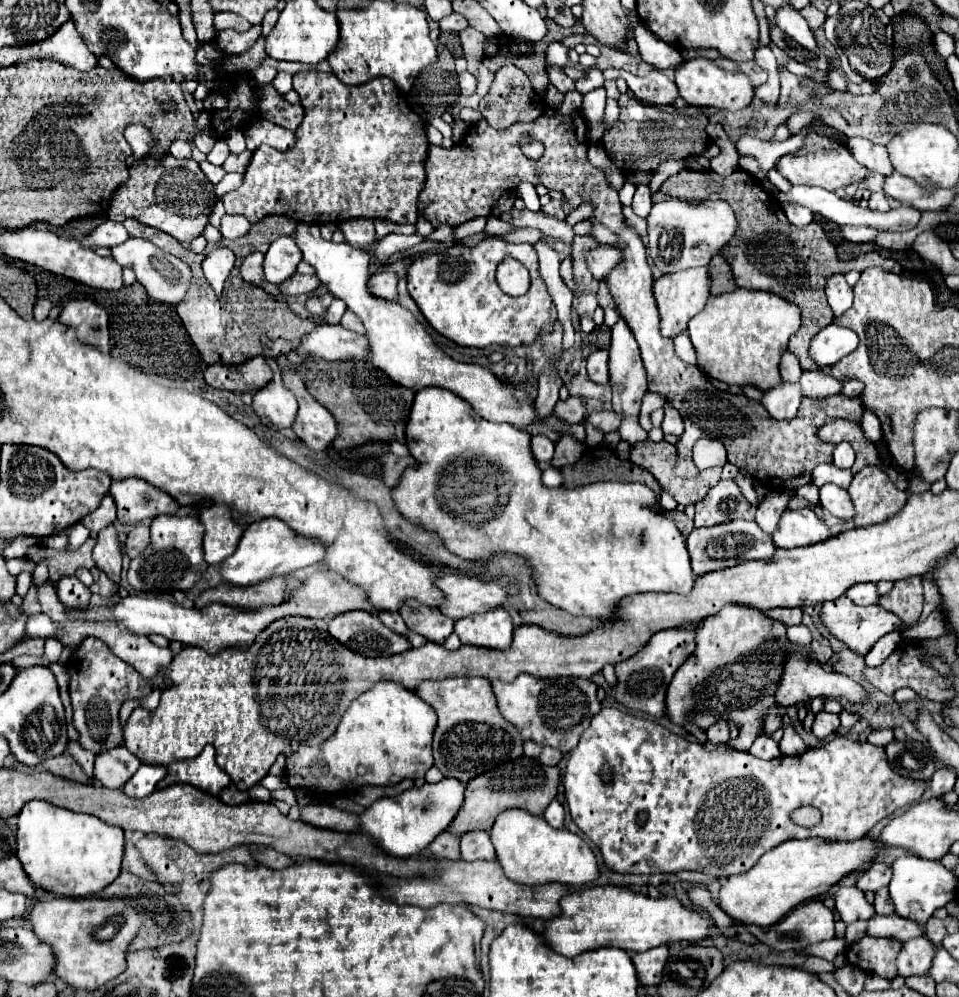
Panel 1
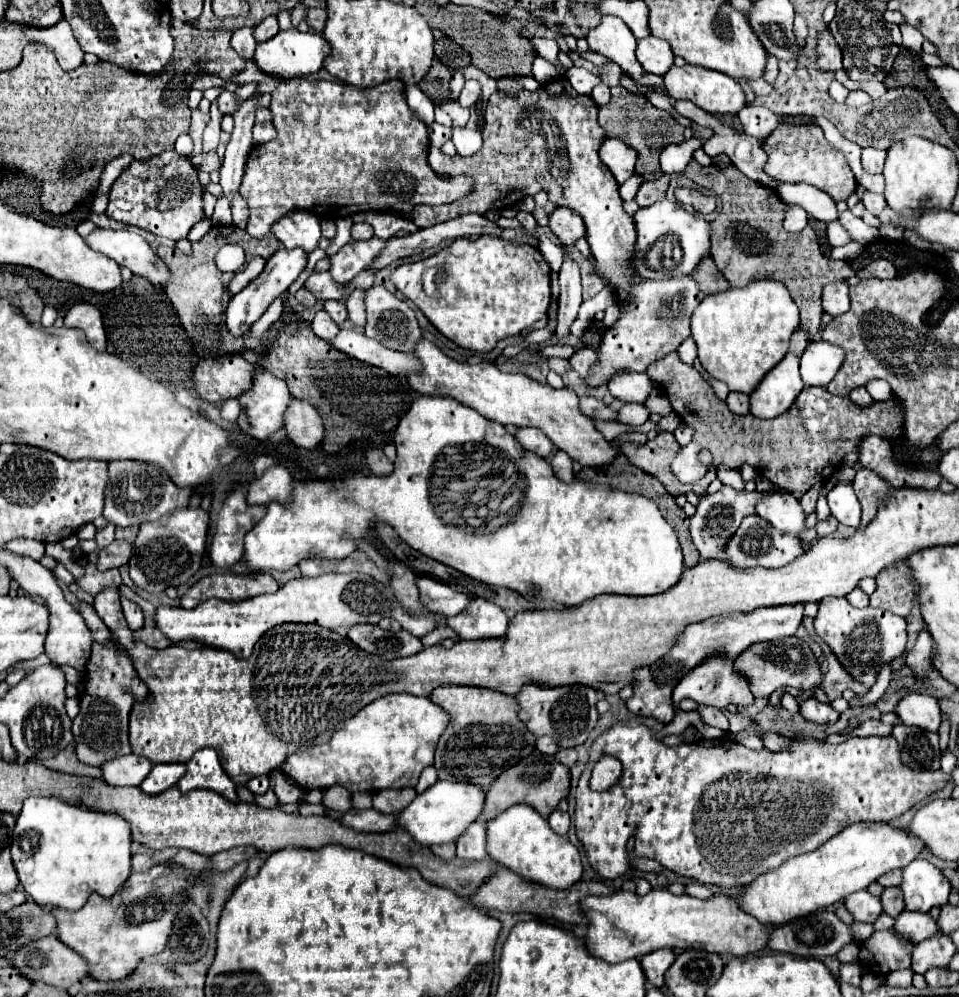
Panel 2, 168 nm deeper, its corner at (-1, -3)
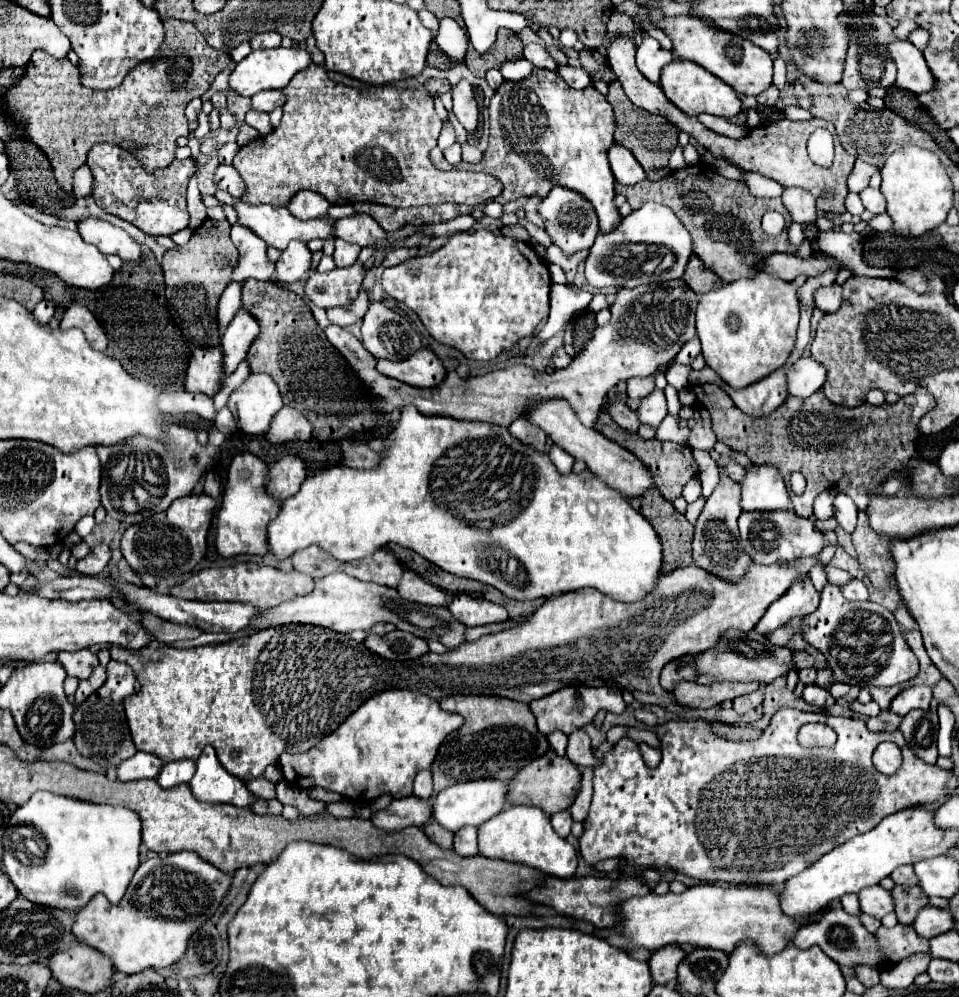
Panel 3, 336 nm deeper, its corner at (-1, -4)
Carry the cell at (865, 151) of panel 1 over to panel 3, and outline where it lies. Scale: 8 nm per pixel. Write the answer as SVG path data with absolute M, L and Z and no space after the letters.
M856 160L855 166L853 166L853 172L849 174L849 180L847 180L847 186L851 192L863 192L863 188L869 186L869 178L873 174L877 174L879 168L873 166L873 164L867 164L863 160Z

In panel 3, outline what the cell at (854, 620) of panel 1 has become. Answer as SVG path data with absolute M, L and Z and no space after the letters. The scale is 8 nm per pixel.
M827 584L823 588L819 608L813 614L803 618L803 638L811 646L815 646L819 652L823 652L823 656L829 662L829 668L833 670L835 682L843 682L849 686L859 686L859 688L895 686L895 684L915 678L917 670L919 670L919 662L917 662L915 654L911 652L909 644L905 642L905 636L903 636L893 612L889 612L881 604L875 604L869 600L867 602L849 602L843 598L839 586L833 586L833 584Z

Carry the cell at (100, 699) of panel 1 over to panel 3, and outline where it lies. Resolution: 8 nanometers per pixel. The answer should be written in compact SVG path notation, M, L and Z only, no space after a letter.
M111 660L107 664L107 682L95 694L91 694L81 706L77 706L73 714L73 722L75 722L73 740L81 756L91 758L101 768L111 768L137 752L123 718L123 700L135 694L137 690L139 690L139 682L135 680L135 674L131 672L131 668L123 662Z

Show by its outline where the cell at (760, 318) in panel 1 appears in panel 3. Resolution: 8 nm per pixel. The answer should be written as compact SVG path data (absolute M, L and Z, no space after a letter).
M759 272L755 278L741 278L735 282L725 284L719 290L711 290L703 296L699 296L697 306L697 336L701 340L703 358L709 368L713 368L731 388L741 390L749 384L769 376L777 368L785 364L789 358L793 344L795 344L795 332L799 324L799 302L796 292L808 279L805 275L797 277L793 284L775 280L767 276L765 272Z

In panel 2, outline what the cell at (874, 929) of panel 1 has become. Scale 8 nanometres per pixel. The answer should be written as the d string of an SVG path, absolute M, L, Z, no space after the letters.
M903 911L895 919L895 931L899 931L899 935L905 935L905 939L911 939L911 943L921 943L933 937L939 931L939 927L929 913Z

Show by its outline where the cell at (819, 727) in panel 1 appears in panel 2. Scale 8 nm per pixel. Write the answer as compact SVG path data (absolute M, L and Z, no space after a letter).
M813 697L805 699L799 703L799 709L803 713L803 717L807 721L813 721L813 723L821 723L821 725L831 725L839 719L839 713L831 707L831 703L821 703Z

